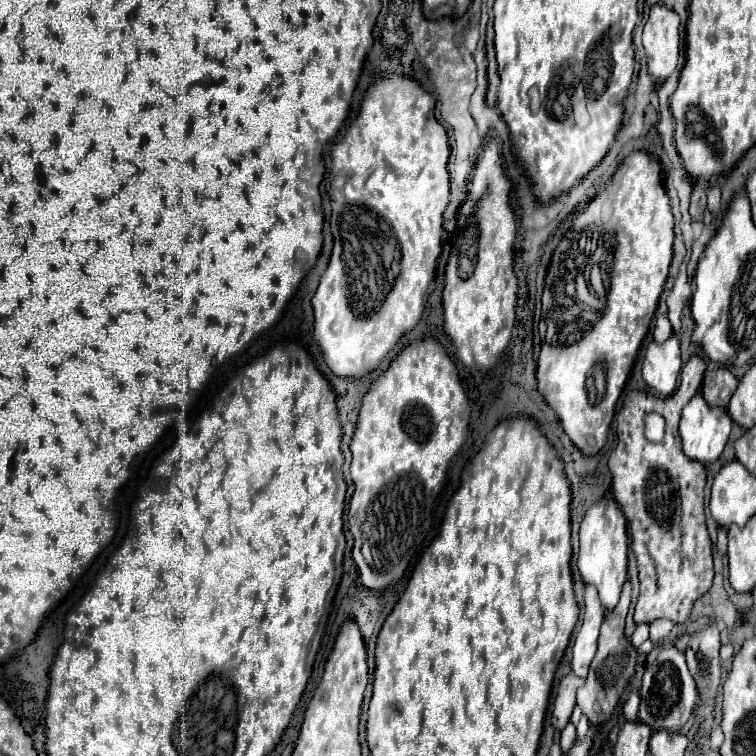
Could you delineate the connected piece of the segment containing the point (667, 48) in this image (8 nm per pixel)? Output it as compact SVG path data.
M664 4L650 8L642 44L648 54L648 72L658 80L666 80L676 70L680 56L678 26L680 18L674 10L666 8Z

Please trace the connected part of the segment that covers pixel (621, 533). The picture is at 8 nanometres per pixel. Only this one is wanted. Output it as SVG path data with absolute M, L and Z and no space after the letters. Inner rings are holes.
M602 498L594 504L580 526L580 554L578 568L586 584L594 584L600 592L600 600L606 612L614 612L622 586L628 578L628 532L626 518L620 512L618 504L610 498Z

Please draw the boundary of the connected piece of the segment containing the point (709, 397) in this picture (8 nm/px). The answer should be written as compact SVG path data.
M718 368L718 370L706 372L704 384L702 384L702 394L704 394L706 404L726 408L736 386L738 386L738 380L734 378L734 374L728 368Z

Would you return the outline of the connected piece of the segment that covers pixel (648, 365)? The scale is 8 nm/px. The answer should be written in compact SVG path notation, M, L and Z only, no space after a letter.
M674 334L662 344L658 342L648 344L642 364L642 376L644 382L654 390L654 394L662 398L672 396L678 386L680 368L682 368L680 342Z

